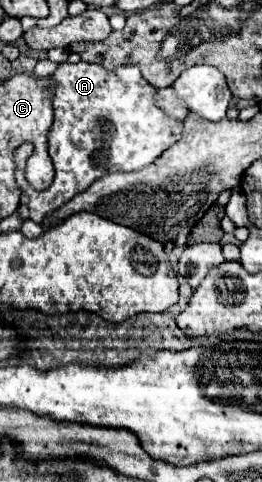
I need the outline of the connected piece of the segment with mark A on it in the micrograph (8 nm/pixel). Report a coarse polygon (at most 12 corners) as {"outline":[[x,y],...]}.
{"outline":[[60,63],[48,149],[54,181],[24,175],[30,219],[180,141],[136,65]]}

